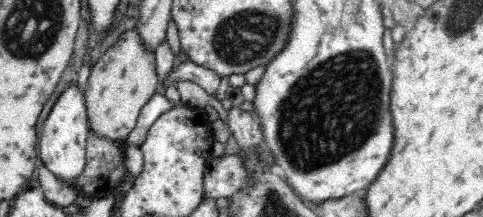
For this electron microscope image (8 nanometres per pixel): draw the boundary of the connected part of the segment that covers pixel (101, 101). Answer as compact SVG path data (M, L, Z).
M134 29L122 33L118 41L92 66L85 97L90 130L95 135L126 140L136 128L142 108L157 91L159 81L154 66L154 52L149 51L145 40Z

